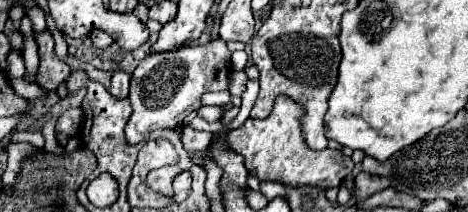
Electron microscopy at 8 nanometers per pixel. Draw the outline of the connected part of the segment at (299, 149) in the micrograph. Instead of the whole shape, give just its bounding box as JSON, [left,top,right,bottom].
[225,95,353,187]

